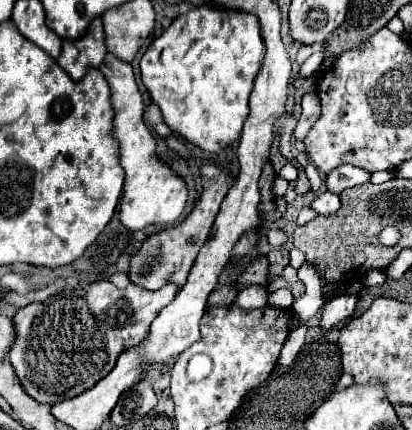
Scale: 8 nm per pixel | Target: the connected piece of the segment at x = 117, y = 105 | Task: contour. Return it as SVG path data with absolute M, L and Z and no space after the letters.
M108 52L100 64L100 72L106 76L112 90L112 104L116 110L114 136L120 142L120 162L126 170L124 194L120 200L120 220L128 230L140 230L150 224L174 224L186 206L188 190L184 180L156 158L156 140L142 120L144 102L142 94L138 92L132 66Z

